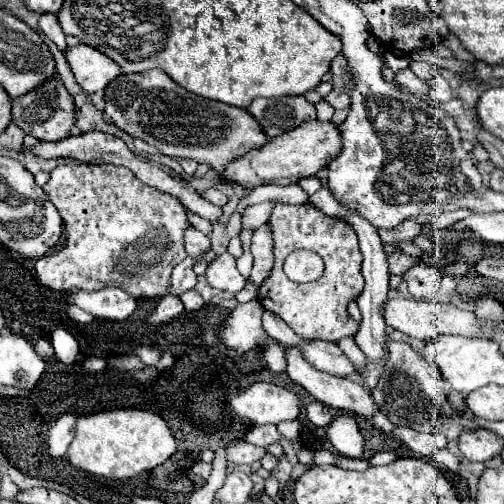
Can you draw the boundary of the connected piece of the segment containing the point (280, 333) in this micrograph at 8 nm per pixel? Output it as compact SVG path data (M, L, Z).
M267 310L262 315L262 327L268 335L282 344L296 346L298 343L310 341L309 339L299 338L282 319Z

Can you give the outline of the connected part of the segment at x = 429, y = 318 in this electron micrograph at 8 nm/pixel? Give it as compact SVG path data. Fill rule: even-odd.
M396 297L396 299L390 299L386 303L386 313L384 313L384 319L386 319L386 325L410 335L410 337L416 337L416 339L422 339L422 341L428 341L428 339L434 339L436 335L464 335L464 337L484 337L484 329L478 325L478 317L470 311L462 311L454 305L440 305L440 303L428 303L428 301L414 301L414 299L402 299L402 297Z

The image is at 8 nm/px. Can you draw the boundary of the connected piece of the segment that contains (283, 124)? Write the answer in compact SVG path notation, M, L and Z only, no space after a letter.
M284 95L274 99L254 99L248 111L264 127L266 135L278 137L304 121L316 119L316 109L302 95Z

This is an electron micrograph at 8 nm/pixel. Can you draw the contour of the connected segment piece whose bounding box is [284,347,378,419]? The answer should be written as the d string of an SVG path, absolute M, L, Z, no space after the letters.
M284 347L284 351L286 351L286 361L288 361L286 371L288 371L290 379L292 379L294 383L302 385L316 401L320 401L322 405L326 405L326 407L330 407L330 409L346 411L346 413L352 413L352 415L360 415L360 417L364 417L364 419L372 419L372 417L374 417L374 413L378 411L378 407L372 403L370 393L368 393L362 385L358 385L358 383L354 383L354 381L350 381L350 379L344 379L344 377L334 377L334 375L328 375L328 373L324 373L324 371L314 369L310 363L306 363L306 361L302 359L302 355L300 355L294 347Z

